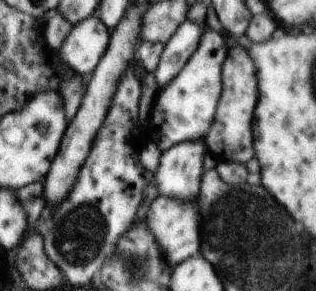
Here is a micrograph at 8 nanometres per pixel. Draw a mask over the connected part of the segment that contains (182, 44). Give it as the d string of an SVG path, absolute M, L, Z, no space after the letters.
M184 21L176 35L166 43L166 49L162 53L162 61L156 68L156 79L159 89L162 89L169 81L172 81L180 69L186 65L186 61L190 59L190 55L196 51L198 41L202 39L204 27L200 23L194 21Z

